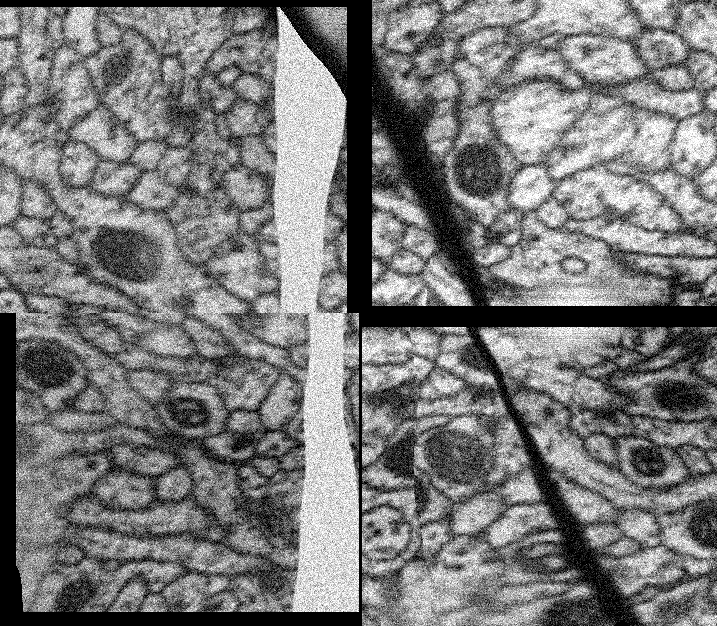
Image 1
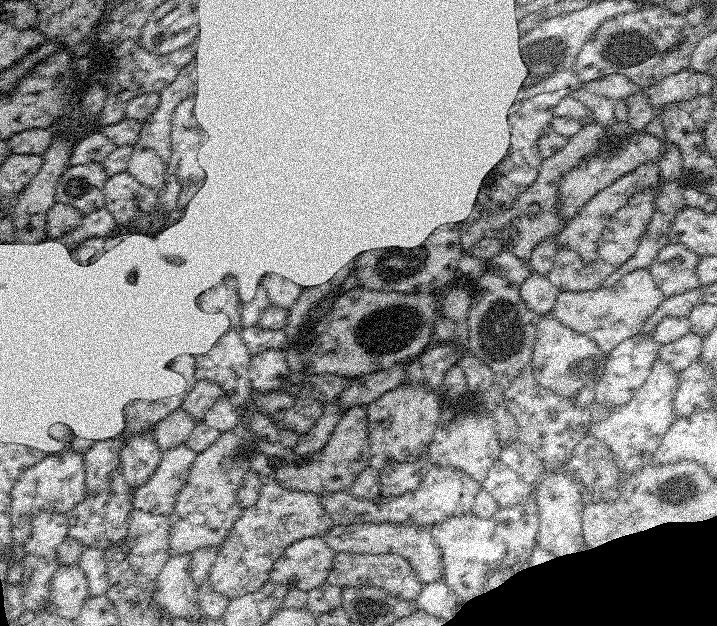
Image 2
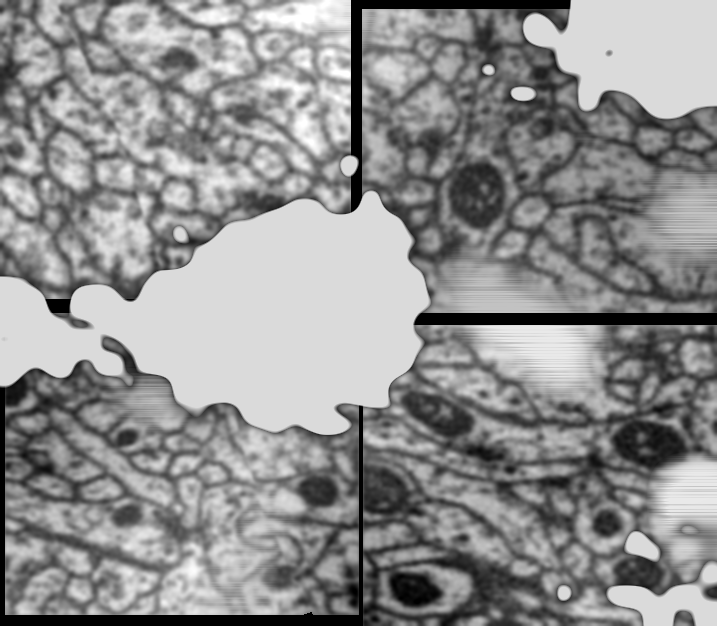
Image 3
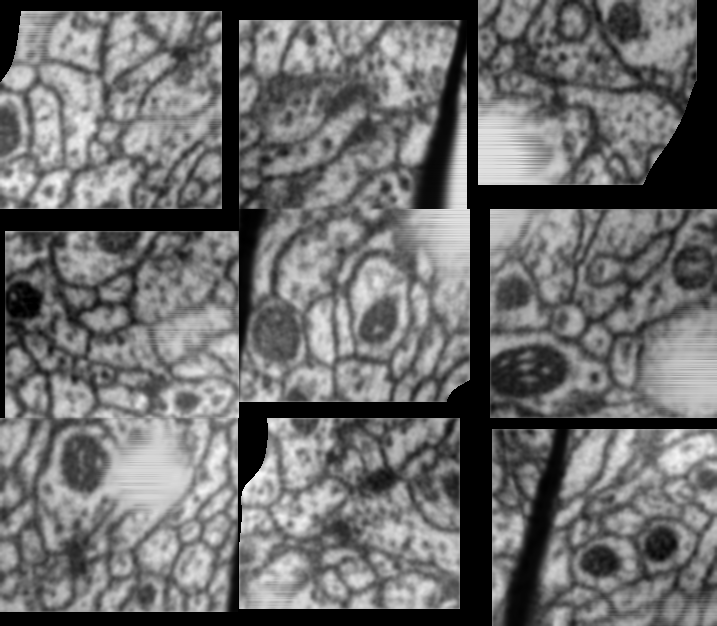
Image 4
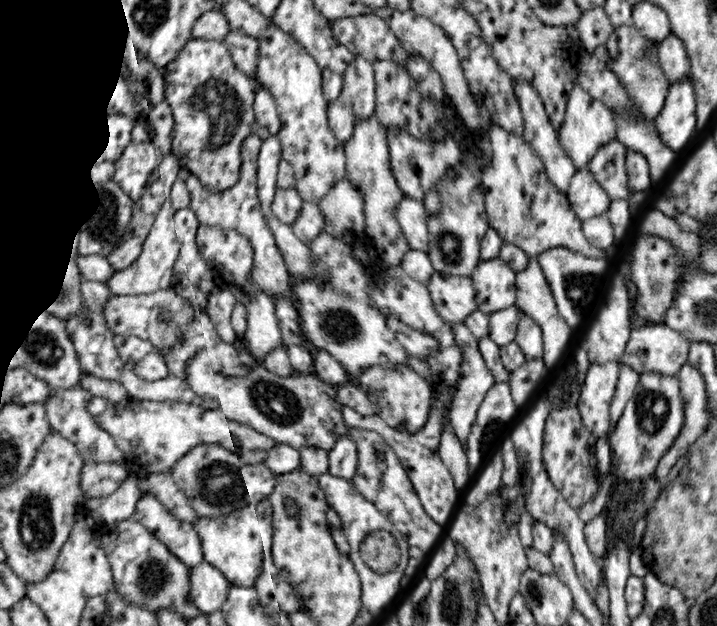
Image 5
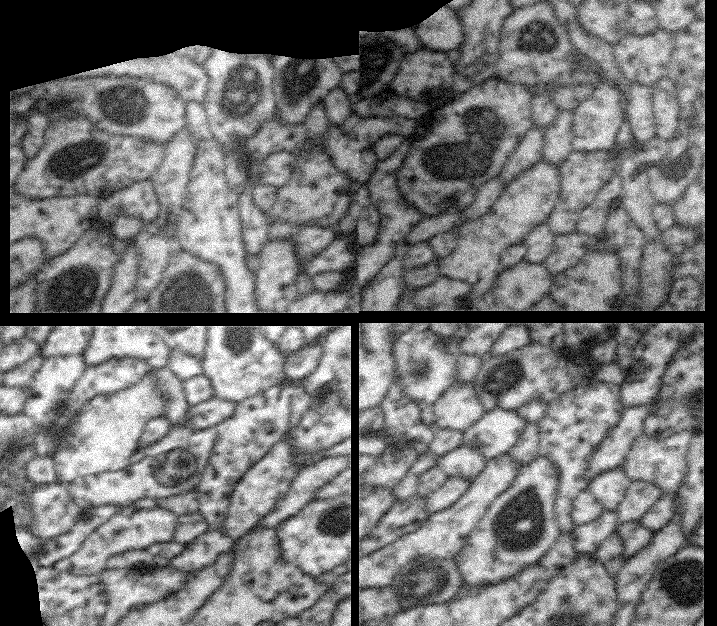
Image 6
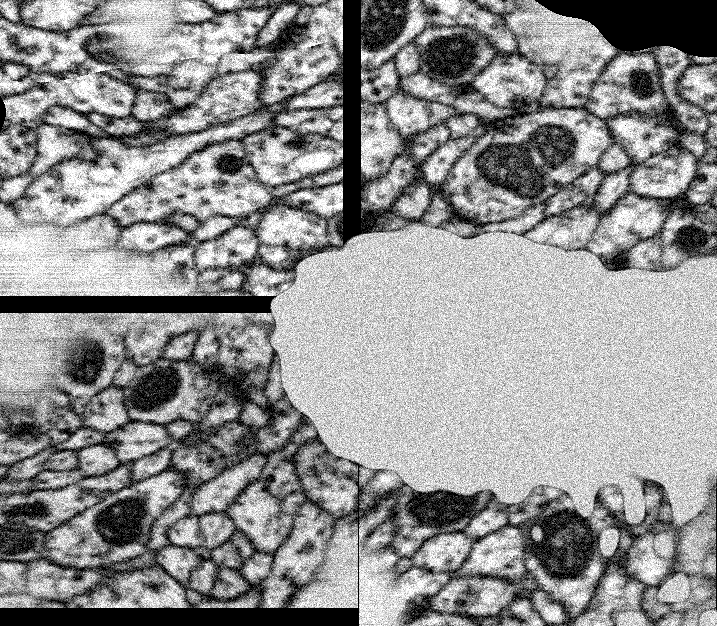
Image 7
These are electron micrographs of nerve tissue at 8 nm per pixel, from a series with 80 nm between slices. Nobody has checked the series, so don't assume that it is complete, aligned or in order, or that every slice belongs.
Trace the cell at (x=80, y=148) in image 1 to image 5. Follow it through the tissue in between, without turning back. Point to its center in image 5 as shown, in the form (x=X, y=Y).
(x=373, y=37)

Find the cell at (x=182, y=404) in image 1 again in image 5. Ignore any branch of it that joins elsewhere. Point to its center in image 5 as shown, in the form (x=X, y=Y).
(x=609, y=166)

